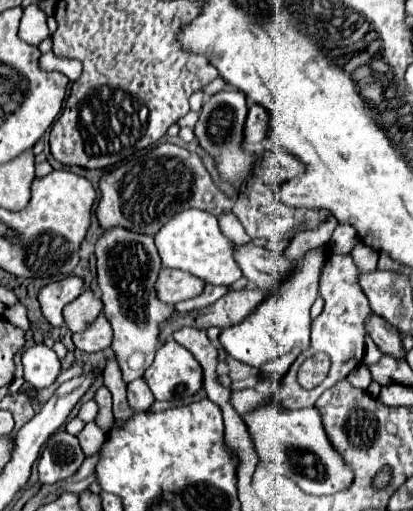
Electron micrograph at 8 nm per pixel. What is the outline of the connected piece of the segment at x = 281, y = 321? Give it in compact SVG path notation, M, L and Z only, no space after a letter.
M324 247L306 253L296 273L288 277L280 289L272 291L268 299L262 305L258 305L258 309L248 319L224 329L220 335L220 343L226 349L226 353L236 361L256 367L264 381L280 381L290 369L290 365L296 361L296 357L308 347L312 321L310 307L318 297L318 277L326 259L328 255Z

